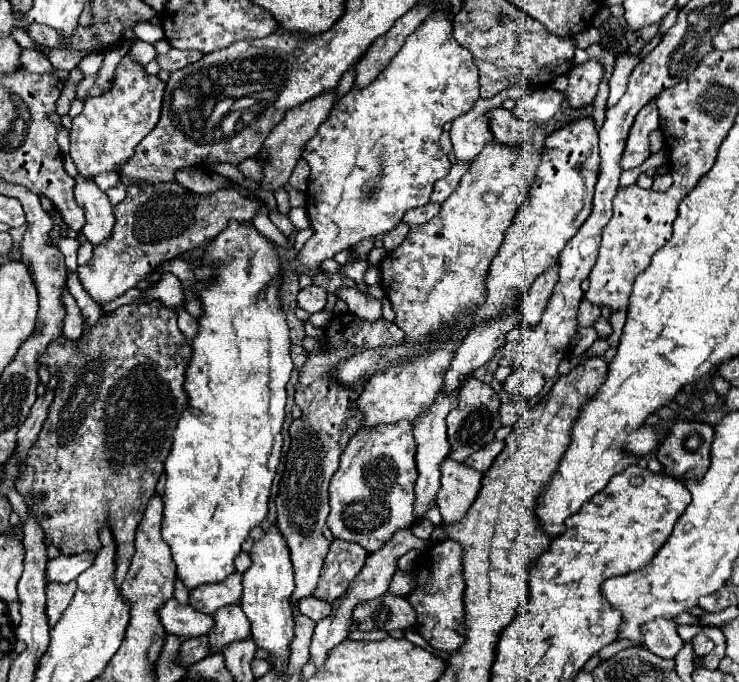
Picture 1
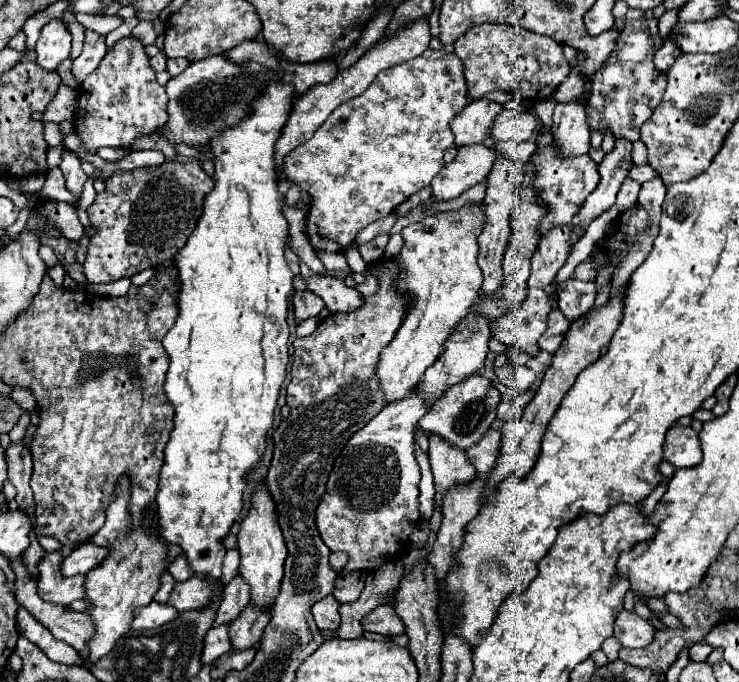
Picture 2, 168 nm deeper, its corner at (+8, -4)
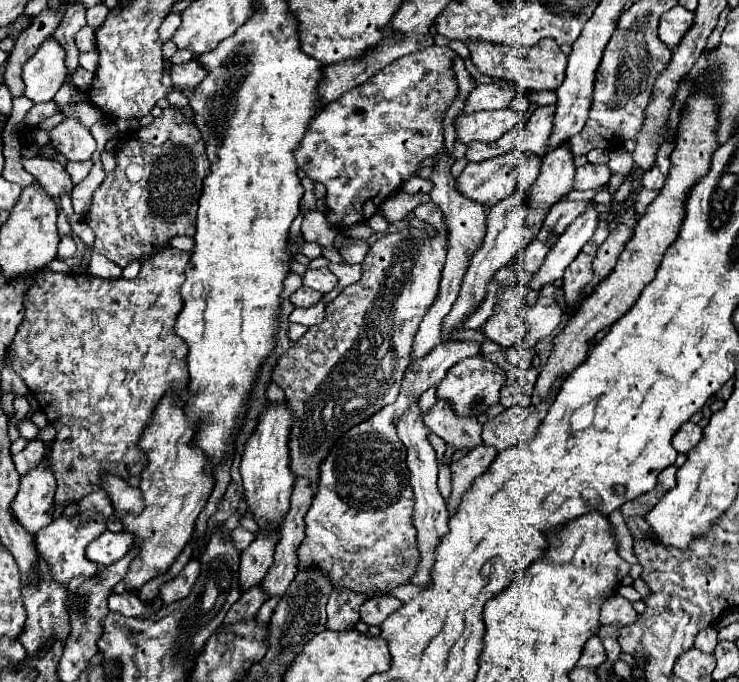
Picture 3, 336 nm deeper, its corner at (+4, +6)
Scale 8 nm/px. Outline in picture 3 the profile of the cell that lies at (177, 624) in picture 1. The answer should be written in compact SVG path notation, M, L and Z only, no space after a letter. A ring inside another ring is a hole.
M125 591L121 595L113 593L109 597L109 609L115 611L115 613L121 613L125 617L141 617L141 615L151 611L151 607L141 603L139 597L135 593L131 593L131 591Z

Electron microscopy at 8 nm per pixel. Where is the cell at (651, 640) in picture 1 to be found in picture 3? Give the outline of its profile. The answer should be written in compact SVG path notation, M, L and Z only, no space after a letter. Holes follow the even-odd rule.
M613 593L613 595L607 597L607 601L603 603L599 623L601 623L601 625L615 625L615 627L621 629L621 627L633 623L635 619L637 619L637 611L633 609L633 605L631 605L625 597Z

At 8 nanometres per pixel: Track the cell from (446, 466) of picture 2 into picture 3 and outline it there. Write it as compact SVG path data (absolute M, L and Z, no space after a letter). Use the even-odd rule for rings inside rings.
M439 401L423 417L425 425L455 449L473 449L481 443L481 421L477 417L459 417L447 401Z

